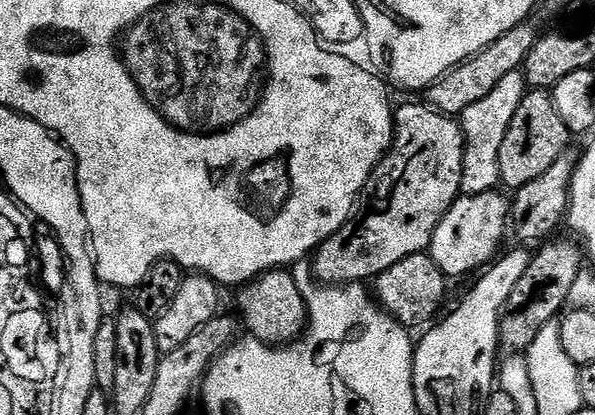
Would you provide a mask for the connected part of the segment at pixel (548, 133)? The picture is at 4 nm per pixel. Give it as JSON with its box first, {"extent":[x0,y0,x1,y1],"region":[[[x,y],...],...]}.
{"extent":[500,90,572,190],"region":[[[546,90],[527,91],[508,134],[504,134],[504,143],[500,146],[500,181],[510,190],[524,187],[528,182],[540,178],[556,158],[560,158],[571,147],[572,133],[564,126],[560,114],[556,114],[553,95]]]}

